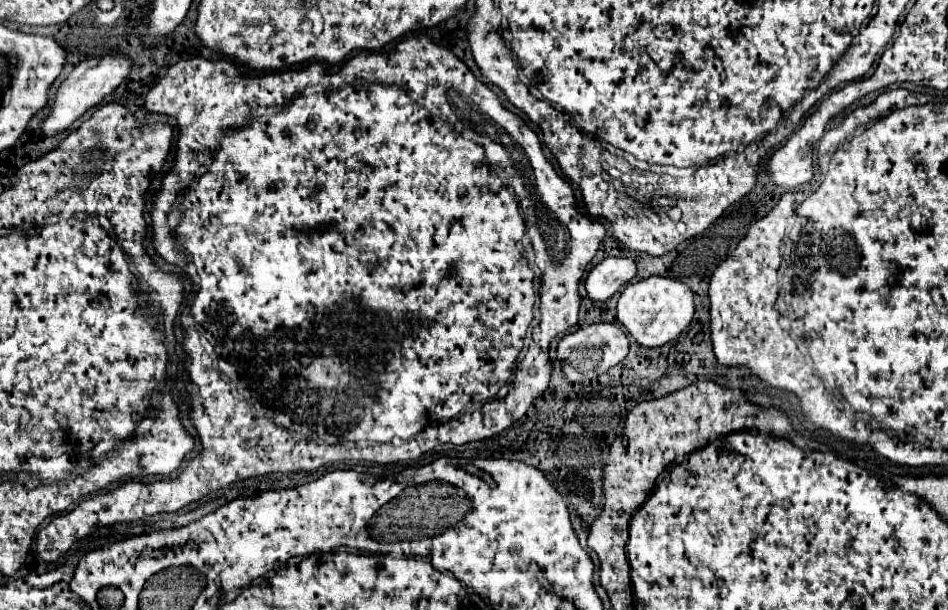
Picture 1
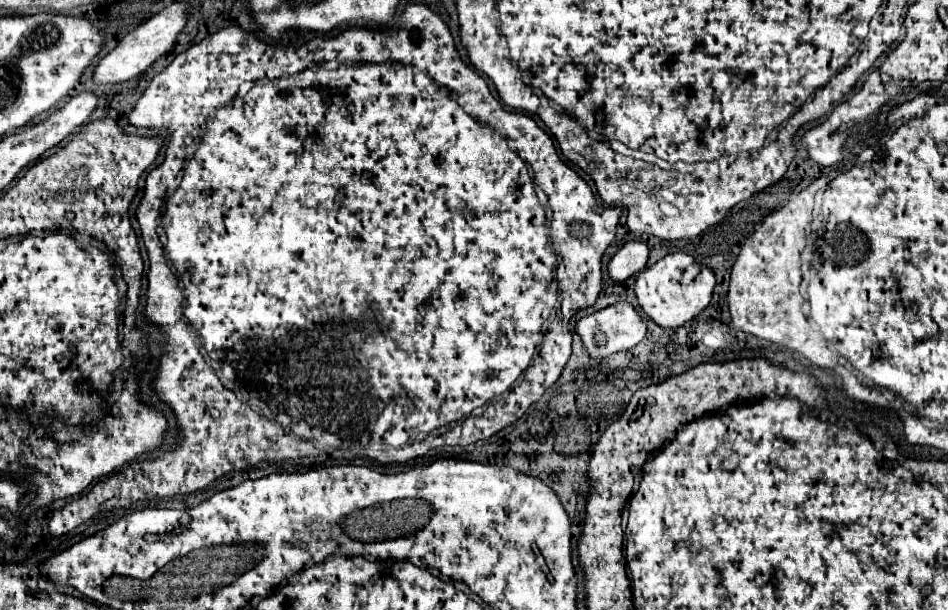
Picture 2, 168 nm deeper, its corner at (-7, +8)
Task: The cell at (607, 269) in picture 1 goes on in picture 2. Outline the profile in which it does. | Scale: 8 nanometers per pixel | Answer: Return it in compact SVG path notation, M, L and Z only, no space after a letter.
M628 241L618 249L618 253L612 257L608 271L614 281L626 281L628 277L640 273L646 267L648 261L648 245L646 241Z

